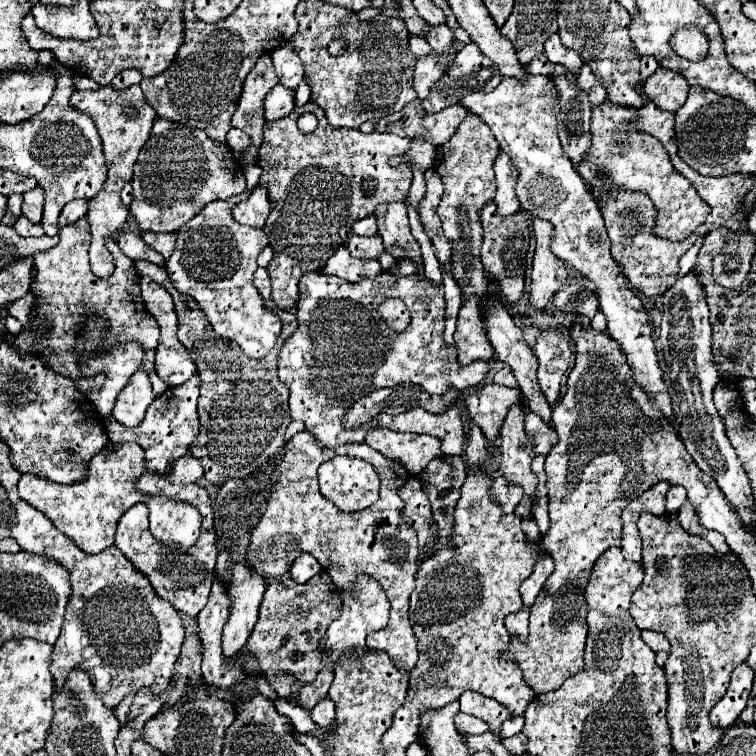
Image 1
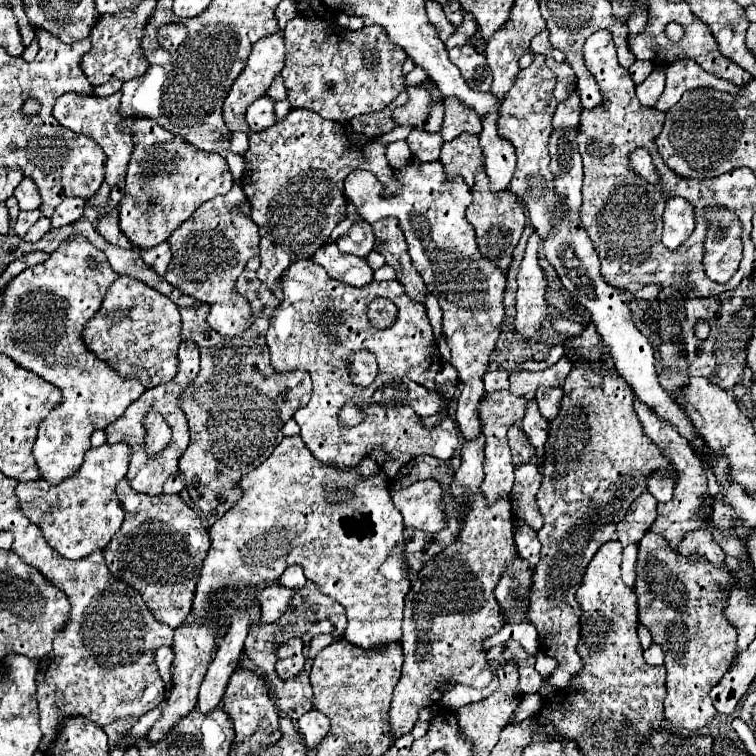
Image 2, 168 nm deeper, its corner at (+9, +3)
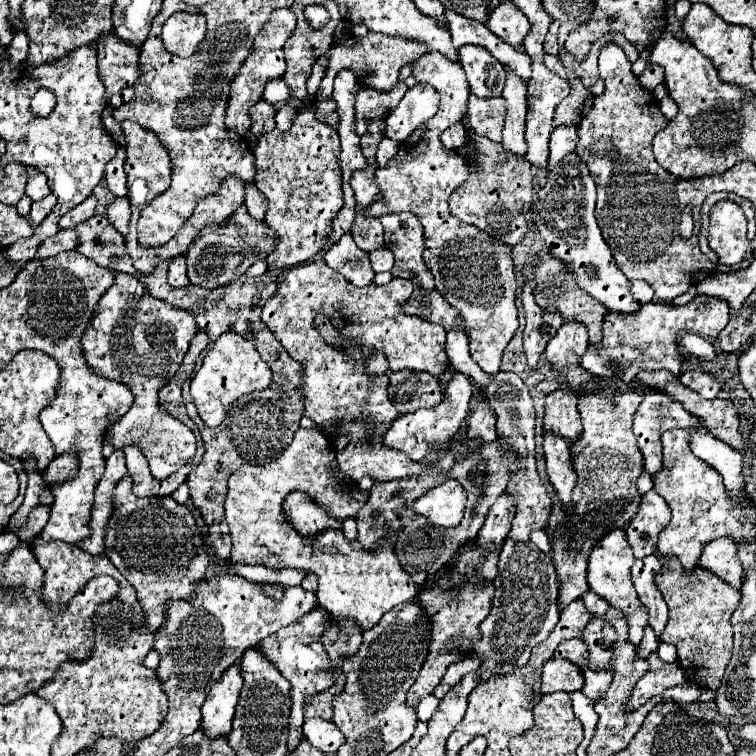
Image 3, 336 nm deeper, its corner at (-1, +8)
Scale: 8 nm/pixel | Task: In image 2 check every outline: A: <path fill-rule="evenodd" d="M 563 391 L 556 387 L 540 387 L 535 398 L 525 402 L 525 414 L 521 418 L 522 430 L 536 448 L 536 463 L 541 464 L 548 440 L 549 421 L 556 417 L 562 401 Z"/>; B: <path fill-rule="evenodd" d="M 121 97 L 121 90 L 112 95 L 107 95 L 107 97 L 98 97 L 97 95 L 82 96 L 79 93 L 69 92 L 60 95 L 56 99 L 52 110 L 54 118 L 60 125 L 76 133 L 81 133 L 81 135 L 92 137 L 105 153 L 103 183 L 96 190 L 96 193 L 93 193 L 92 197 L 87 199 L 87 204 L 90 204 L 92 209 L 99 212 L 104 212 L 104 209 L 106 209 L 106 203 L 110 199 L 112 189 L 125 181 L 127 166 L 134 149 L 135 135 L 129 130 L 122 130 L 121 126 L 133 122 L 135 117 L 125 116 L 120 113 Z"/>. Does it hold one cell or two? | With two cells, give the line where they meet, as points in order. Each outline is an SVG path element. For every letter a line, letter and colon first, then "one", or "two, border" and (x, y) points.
A: two, border (535, 398), (534, 400), (539, 412), (548, 422)
B: one

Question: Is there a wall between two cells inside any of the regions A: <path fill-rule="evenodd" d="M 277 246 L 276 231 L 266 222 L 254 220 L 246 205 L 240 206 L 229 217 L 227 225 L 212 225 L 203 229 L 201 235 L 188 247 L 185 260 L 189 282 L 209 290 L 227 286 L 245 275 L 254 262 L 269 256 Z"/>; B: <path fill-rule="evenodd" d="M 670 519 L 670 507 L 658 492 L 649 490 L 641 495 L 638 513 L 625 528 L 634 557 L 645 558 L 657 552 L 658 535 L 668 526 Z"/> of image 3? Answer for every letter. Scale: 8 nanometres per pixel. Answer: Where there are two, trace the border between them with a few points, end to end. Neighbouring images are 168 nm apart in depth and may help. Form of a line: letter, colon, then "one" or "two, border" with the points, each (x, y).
A: one
B: one

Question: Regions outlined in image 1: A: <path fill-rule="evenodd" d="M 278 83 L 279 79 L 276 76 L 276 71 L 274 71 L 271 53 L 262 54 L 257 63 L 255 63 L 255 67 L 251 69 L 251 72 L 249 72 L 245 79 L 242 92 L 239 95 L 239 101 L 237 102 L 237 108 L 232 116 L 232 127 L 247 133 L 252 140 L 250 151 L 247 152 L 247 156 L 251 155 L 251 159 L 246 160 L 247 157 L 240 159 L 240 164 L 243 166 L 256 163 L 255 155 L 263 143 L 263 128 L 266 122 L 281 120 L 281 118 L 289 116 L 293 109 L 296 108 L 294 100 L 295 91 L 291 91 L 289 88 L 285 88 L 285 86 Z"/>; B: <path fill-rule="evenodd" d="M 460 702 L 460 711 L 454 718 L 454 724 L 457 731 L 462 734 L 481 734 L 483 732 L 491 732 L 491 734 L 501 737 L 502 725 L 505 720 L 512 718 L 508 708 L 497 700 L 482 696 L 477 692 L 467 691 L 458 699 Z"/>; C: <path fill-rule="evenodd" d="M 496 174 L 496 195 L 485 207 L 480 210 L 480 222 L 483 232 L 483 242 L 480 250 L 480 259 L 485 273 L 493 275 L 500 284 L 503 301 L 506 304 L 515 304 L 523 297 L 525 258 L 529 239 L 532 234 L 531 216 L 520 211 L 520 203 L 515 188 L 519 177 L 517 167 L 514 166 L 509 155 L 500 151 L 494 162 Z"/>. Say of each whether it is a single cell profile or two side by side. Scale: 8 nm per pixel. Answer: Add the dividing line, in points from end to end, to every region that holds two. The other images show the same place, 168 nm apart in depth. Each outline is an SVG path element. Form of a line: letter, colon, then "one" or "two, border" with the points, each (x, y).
A: two, border (277, 83), (263, 98), (263, 118), (266, 121)
B: two, border (460, 711), (482, 720), (488, 730)
C: two, border (494, 200), (495, 211), (501, 215), (505, 216), (514, 211), (519, 211)

